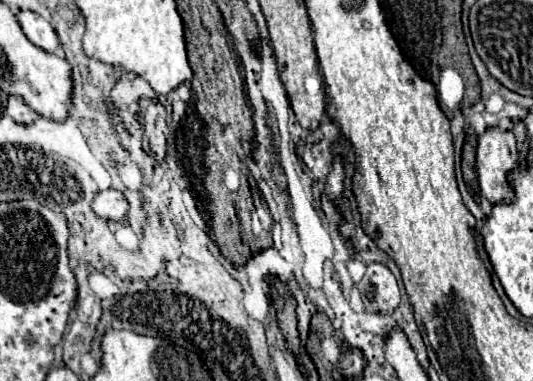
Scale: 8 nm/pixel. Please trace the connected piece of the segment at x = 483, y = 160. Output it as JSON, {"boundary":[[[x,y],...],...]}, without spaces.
{"boundary":[[[487,128],[477,144],[477,178],[481,194],[491,202],[511,202],[507,172],[515,166],[515,136],[499,128]]]}

